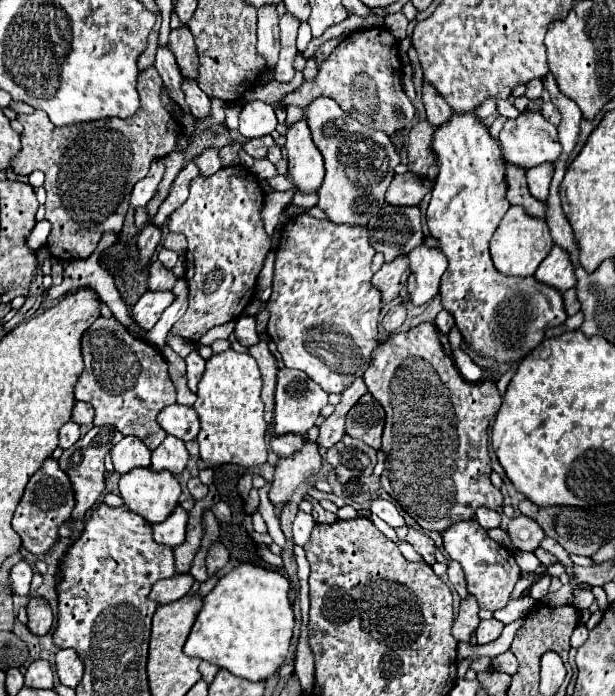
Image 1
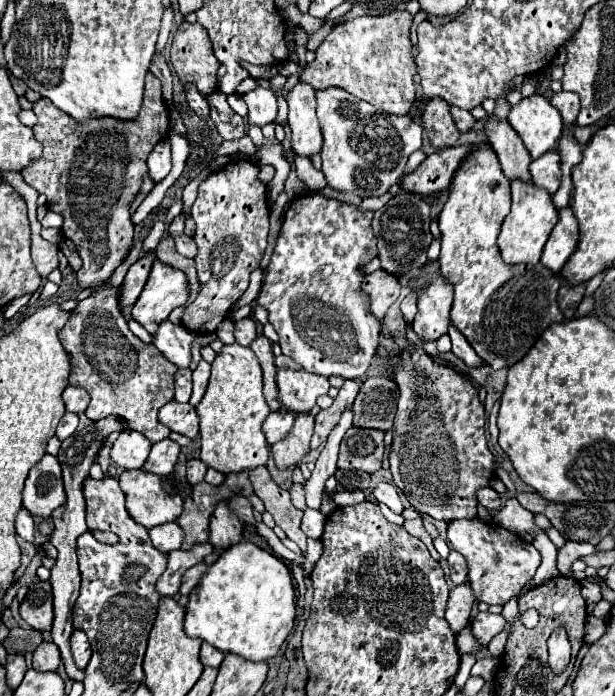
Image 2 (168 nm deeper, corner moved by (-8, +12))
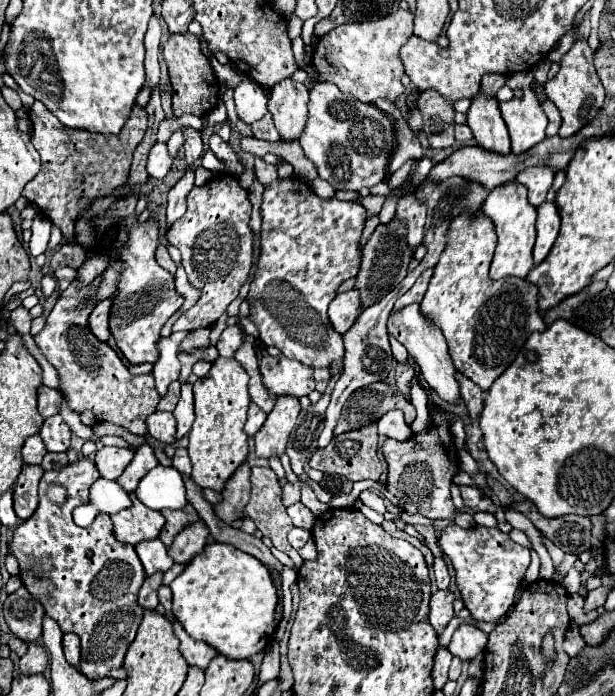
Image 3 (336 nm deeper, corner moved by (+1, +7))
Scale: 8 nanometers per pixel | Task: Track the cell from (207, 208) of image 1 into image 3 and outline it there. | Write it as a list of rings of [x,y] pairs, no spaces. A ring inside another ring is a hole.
[[[232,175],[216,177],[202,187],[194,187],[188,193],[188,211],[184,217],[180,217],[176,223],[170,225],[170,229],[166,231],[166,239],[170,245],[180,249],[182,265],[186,269],[188,281],[192,287],[200,291],[200,299],[190,311],[178,317],[178,321],[174,323],[174,331],[182,331],[182,329],[196,331],[196,329],[208,327],[210,323],[218,321],[218,317],[226,311],[226,307],[238,297],[238,291],[246,283],[250,265],[252,265],[252,231],[248,227],[250,209],[252,205],[250,205],[248,193],[238,185],[238,179]]]

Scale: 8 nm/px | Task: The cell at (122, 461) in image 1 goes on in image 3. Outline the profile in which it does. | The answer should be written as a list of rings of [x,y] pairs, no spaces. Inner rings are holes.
[[[102,447],[96,451],[96,459],[94,465],[100,473],[100,477],[104,479],[118,479],[122,475],[122,471],[128,467],[128,463],[132,461],[134,453],[128,449],[120,449],[120,447]]]

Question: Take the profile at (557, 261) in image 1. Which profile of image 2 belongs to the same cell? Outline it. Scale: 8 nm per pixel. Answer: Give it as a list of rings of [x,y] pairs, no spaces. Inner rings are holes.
[[[563,208],[559,212],[559,222],[553,228],[553,236],[549,236],[545,244],[545,252],[541,256],[541,262],[555,274],[561,272],[561,268],[567,264],[567,260],[575,254],[579,242],[579,226],[571,212],[571,208]]]

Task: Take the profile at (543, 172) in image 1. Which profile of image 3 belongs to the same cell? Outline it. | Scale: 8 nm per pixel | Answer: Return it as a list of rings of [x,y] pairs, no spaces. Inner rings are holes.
[[[532,167],[532,169],[524,169],[518,173],[516,177],[518,183],[526,185],[528,189],[528,203],[538,207],[544,199],[546,193],[554,181],[554,171],[548,167]]]

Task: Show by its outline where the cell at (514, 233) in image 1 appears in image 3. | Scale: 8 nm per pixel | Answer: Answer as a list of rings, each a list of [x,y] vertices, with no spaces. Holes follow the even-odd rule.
[[[508,181],[500,187],[496,187],[494,191],[490,191],[490,195],[486,197],[482,211],[488,219],[492,219],[496,235],[498,235],[498,243],[496,243],[496,253],[490,265],[490,277],[492,279],[502,279],[502,277],[526,277],[528,271],[534,267],[532,261],[532,247],[536,241],[536,207],[528,205],[526,199],[528,191],[524,189],[524,185],[520,185],[518,181]]]

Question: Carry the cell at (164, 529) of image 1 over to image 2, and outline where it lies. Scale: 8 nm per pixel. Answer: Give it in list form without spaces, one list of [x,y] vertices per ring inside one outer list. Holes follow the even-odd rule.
[[[167,522],[161,526],[153,526],[149,530],[149,536],[151,536],[155,548],[159,548],[161,552],[171,552],[171,550],[177,550],[181,546],[185,532],[177,522]]]

